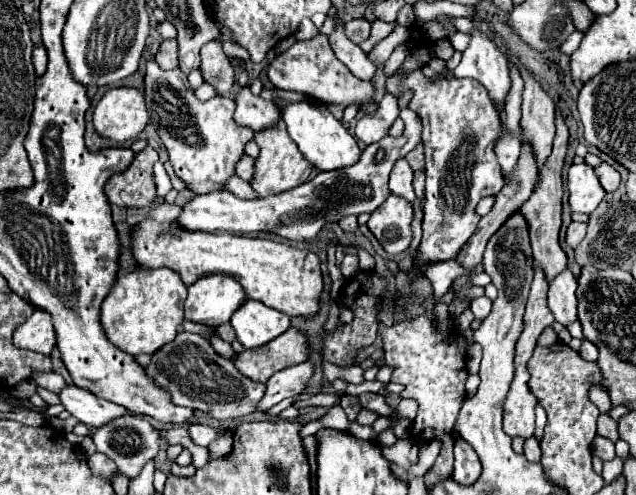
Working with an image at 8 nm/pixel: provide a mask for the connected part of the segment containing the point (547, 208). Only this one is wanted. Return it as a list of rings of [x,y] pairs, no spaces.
[[[556,107],[556,139],[554,139],[554,147],[550,157],[546,159],[546,165],[542,165],[540,169],[540,181],[536,183],[530,201],[526,201],[526,205],[522,205],[522,215],[526,217],[528,225],[530,225],[530,243],[534,249],[534,259],[536,259],[536,267],[544,271],[546,281],[550,283],[558,273],[562,273],[562,269],[566,269],[566,253],[560,249],[558,243],[558,233],[562,227],[562,197],[564,197],[564,181],[562,181],[562,167],[564,167],[564,157],[566,157],[566,149],[568,149],[568,127],[564,125],[564,117],[562,111]]]

